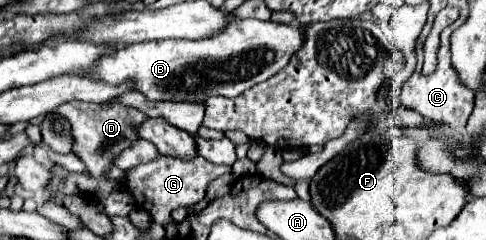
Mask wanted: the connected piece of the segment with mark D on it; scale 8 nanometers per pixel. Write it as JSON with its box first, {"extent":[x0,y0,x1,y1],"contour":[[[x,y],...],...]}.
{"extent":[53,102,143,196],"contour":[[[65,102],[63,106],[57,108],[57,112],[71,122],[71,126],[73,126],[73,138],[75,138],[73,152],[85,162],[85,166],[89,170],[89,176],[81,176],[81,174],[67,172],[65,168],[55,166],[53,174],[65,176],[65,182],[59,188],[59,194],[63,194],[63,196],[69,196],[69,194],[81,194],[81,196],[91,194],[95,190],[95,186],[99,184],[99,180],[105,178],[105,172],[111,166],[111,160],[121,150],[125,150],[127,146],[131,146],[133,140],[137,140],[135,128],[143,122],[143,112],[141,110],[133,110],[129,106],[123,106],[123,104],[117,104],[117,102],[111,102],[111,104]]]}

